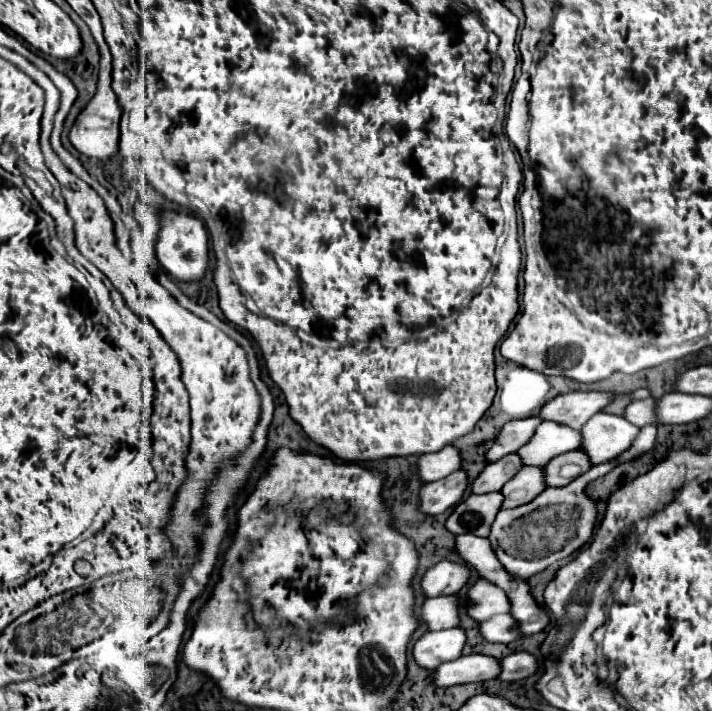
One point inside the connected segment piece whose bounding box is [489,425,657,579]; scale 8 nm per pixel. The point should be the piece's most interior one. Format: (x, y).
(559, 521)

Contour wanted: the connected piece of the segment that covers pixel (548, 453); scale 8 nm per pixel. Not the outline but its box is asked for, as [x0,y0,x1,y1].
[517,421,583,465]

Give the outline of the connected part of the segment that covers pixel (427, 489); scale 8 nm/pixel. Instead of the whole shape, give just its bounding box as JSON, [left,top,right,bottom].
[421,469,469,515]

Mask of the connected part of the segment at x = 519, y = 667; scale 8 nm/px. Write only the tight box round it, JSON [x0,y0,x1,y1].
[499,651,537,681]

